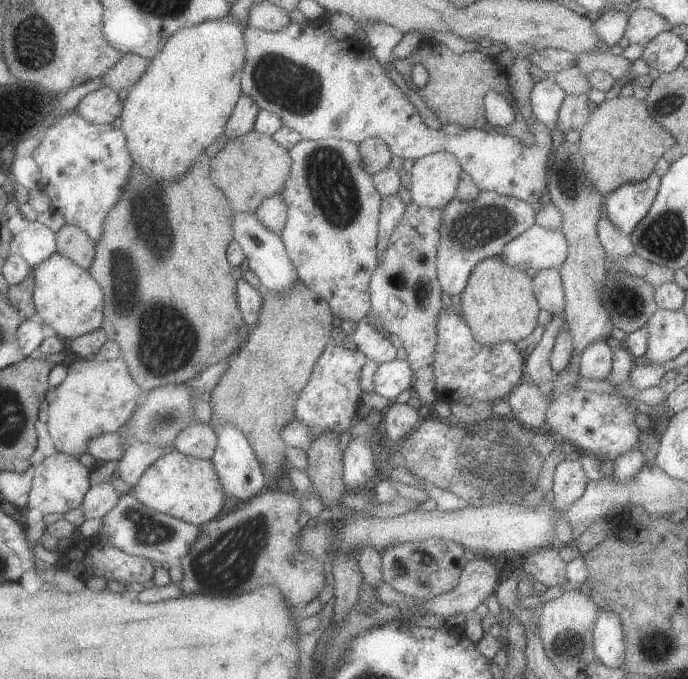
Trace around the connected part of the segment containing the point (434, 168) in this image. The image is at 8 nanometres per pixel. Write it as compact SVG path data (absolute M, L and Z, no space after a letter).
M445 150L416 160L412 169L409 194L412 201L422 207L444 209L458 196L459 182L462 181L464 168L459 158Z

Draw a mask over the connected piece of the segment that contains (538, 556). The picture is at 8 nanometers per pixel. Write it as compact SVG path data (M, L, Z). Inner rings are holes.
M557 546L539 548L531 552L523 565L523 572L533 574L545 587L566 587L565 562L561 560Z

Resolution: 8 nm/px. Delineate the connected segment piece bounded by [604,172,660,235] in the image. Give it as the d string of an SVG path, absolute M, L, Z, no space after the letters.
M651 172L643 182L623 184L604 196L609 222L619 232L630 235L635 225L647 214L657 194L660 177Z

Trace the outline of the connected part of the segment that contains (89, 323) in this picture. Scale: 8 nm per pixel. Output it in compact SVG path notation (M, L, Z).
M55 253L34 267L36 287L34 299L38 317L61 338L70 341L103 329L106 294L98 279L63 254Z

